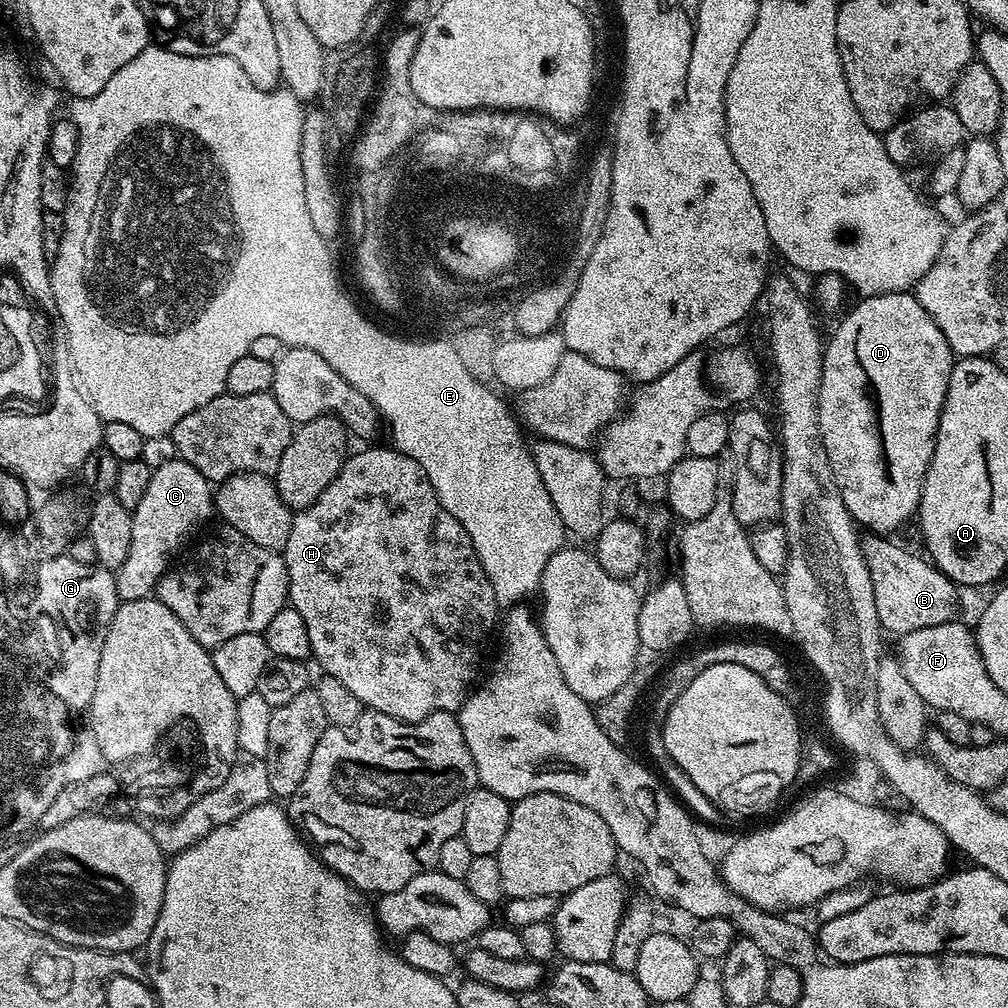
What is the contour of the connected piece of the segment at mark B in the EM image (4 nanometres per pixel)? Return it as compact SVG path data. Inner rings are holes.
M865 533L860 539L860 550L870 572L874 591L874 606L881 629L901 636L912 631L949 623L956 608L957 587L931 561L894 544L881 533Z

